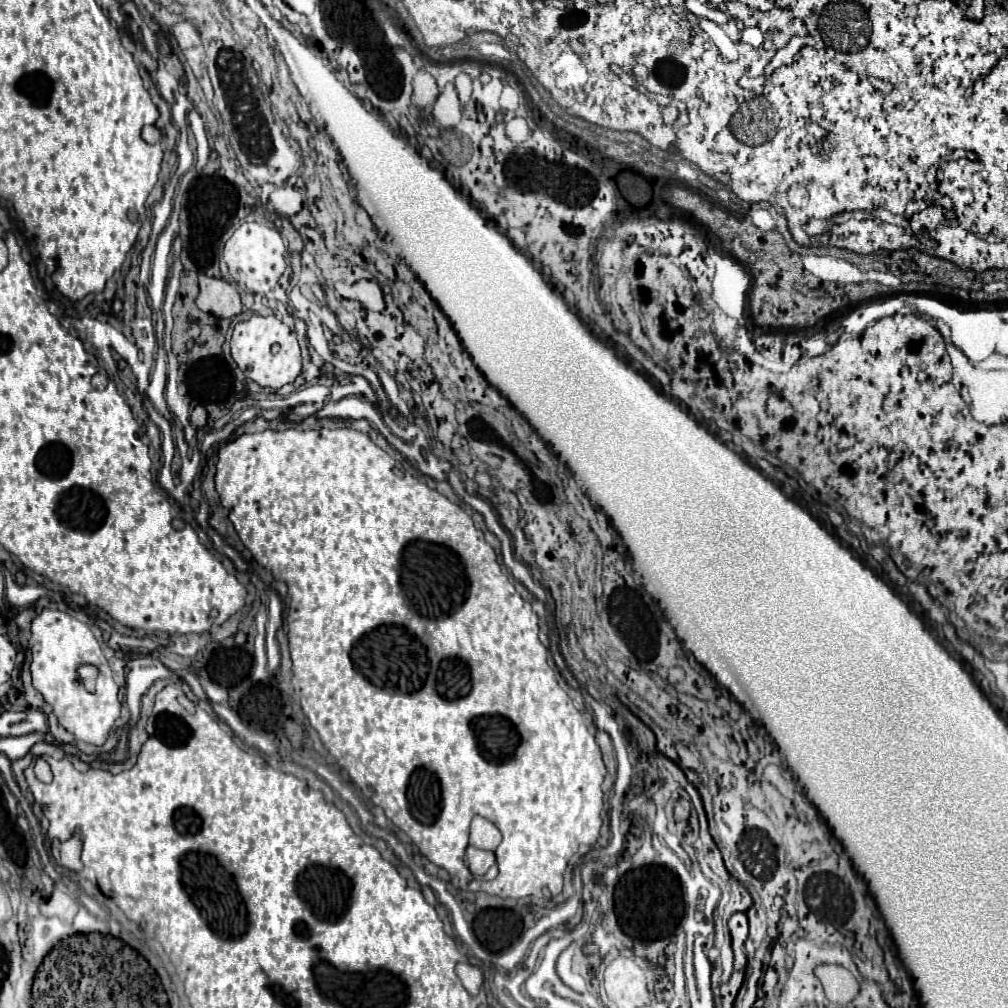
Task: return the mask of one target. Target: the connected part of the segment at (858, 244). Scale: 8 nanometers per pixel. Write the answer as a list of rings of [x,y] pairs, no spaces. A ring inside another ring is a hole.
[[[850,219],[840,225],[830,227],[830,245],[840,249],[858,249],[858,253],[868,255],[872,251],[884,249],[884,221],[880,219]]]

